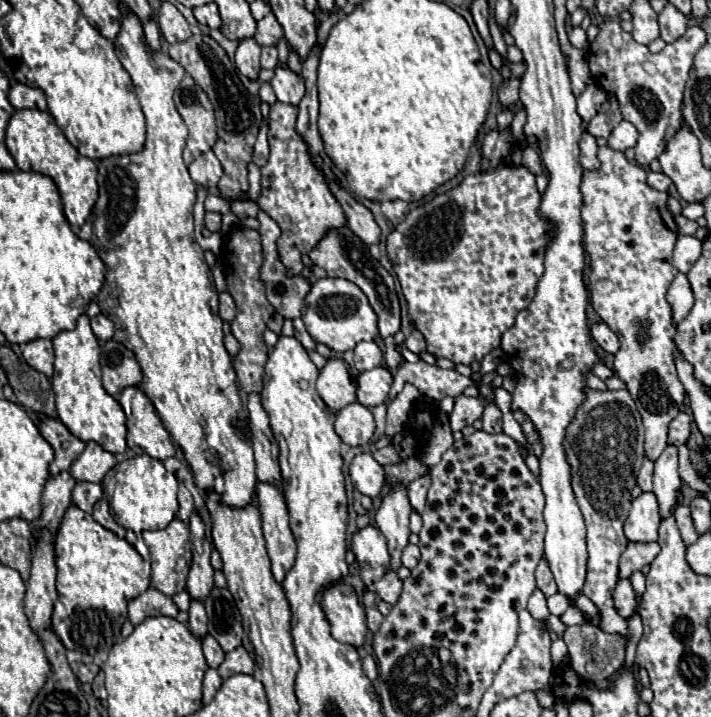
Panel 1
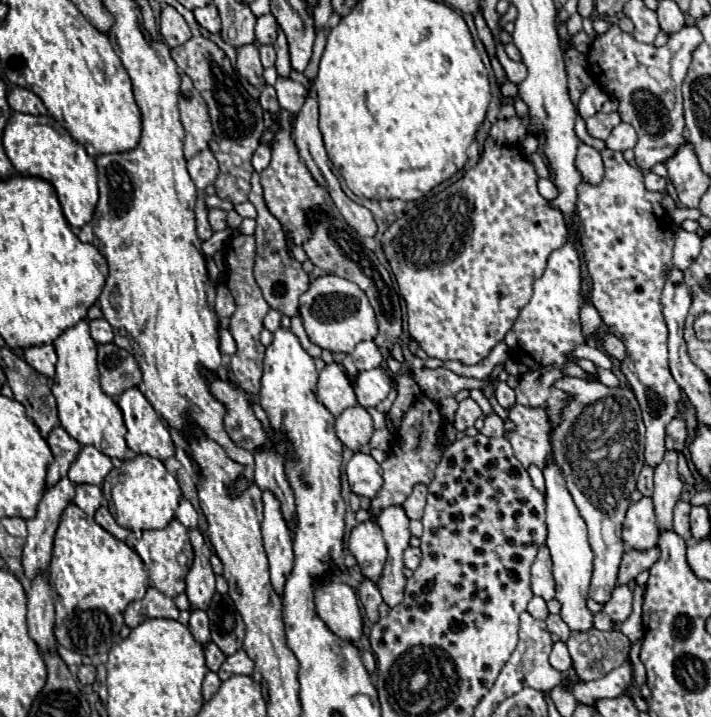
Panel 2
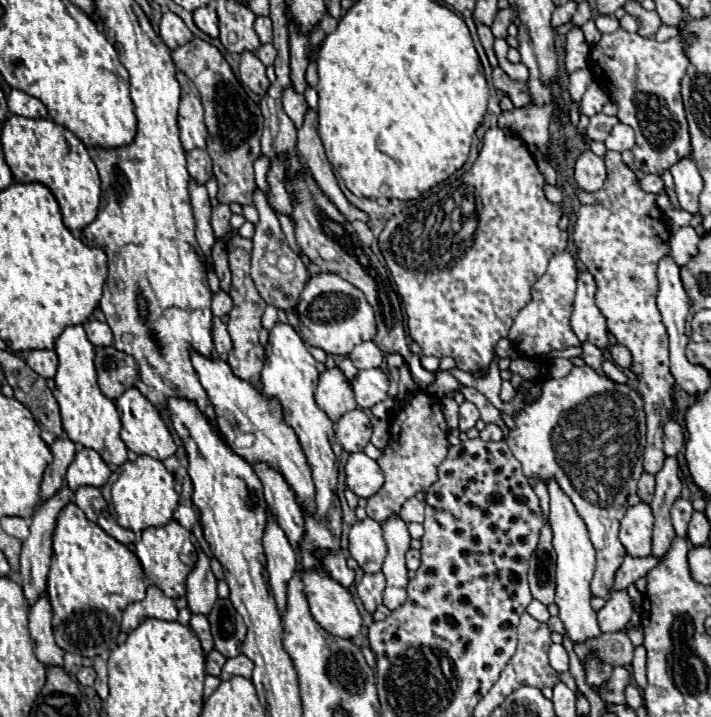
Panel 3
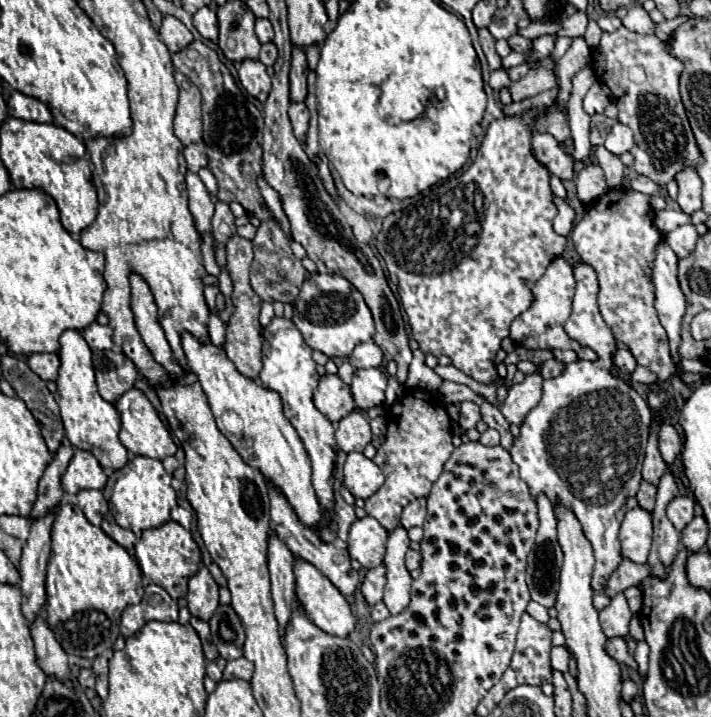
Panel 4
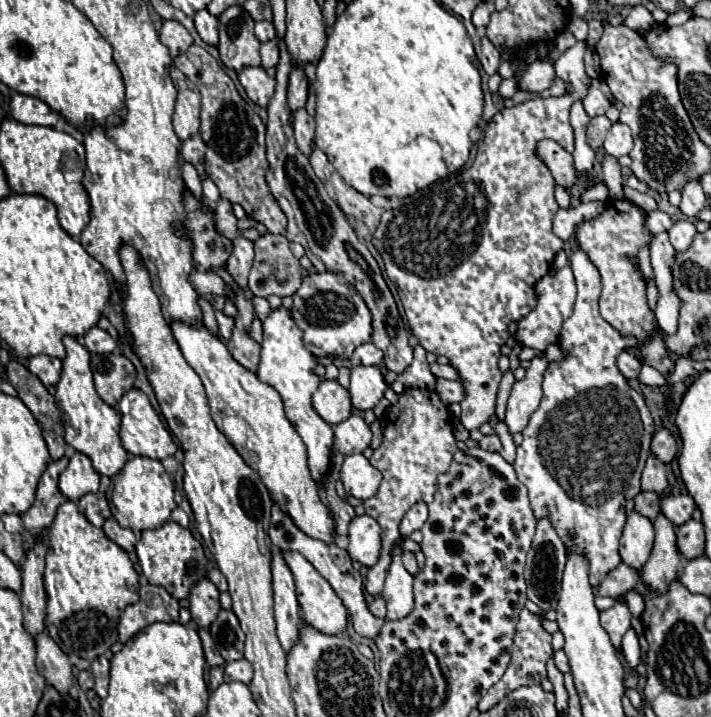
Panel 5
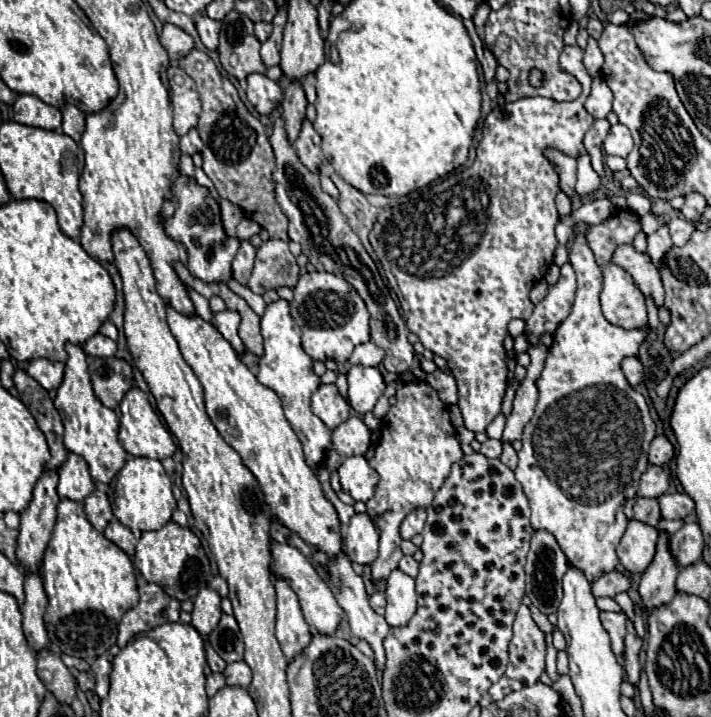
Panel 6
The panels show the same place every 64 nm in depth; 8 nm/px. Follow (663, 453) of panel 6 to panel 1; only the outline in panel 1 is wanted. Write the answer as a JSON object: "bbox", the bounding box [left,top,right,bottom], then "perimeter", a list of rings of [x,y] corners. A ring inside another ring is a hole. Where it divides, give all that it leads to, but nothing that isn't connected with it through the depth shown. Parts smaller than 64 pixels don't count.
{"bbox":[668,412,690,446],"perimeter":[[[680,412],[670,424],[668,442],[674,446],[680,446],[688,440],[688,436],[690,436],[690,416],[686,412]]]}

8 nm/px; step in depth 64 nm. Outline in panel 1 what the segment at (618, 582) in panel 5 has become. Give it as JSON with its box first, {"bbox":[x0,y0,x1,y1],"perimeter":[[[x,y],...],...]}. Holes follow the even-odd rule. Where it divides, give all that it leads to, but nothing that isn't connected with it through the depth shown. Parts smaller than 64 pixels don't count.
{"bbox":[620,542,660,578],"perimeter":[[[628,542],[620,556],[620,578],[630,578],[632,572],[648,566],[660,552],[658,542]]]}

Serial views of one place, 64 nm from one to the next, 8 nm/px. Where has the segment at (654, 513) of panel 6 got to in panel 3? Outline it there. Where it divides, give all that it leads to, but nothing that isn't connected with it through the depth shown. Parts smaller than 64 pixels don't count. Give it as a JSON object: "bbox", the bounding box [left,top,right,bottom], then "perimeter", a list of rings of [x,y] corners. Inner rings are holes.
{"bbox":[638,472,654,502],"perimeter":[[[644,472],[638,480],[638,496],[644,500],[644,502],[652,502],[652,494],[654,494],[654,476]]]}

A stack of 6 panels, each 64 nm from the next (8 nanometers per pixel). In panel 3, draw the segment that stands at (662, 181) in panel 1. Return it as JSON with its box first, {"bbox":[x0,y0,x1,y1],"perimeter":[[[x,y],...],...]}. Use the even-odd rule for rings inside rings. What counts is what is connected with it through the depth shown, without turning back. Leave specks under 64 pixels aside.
{"bbox":[640,174,664,194],"perimeter":[[[646,174],[646,176],[642,176],[640,186],[642,186],[646,192],[652,192],[652,194],[658,194],[658,192],[664,190],[664,182],[662,182],[662,178],[656,176],[656,174]]]}

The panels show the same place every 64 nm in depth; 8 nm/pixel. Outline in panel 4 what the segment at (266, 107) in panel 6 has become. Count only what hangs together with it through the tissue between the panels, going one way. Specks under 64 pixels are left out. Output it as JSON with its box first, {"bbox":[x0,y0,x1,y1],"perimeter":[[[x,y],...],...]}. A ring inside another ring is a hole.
{"bbox":[238,60,272,102],"perimeter":[[[244,60],[242,66],[238,68],[238,77],[246,92],[254,98],[258,98],[260,102],[264,102],[268,98],[268,92],[272,88],[270,84],[270,76],[266,74],[266,66],[258,60]]]}

